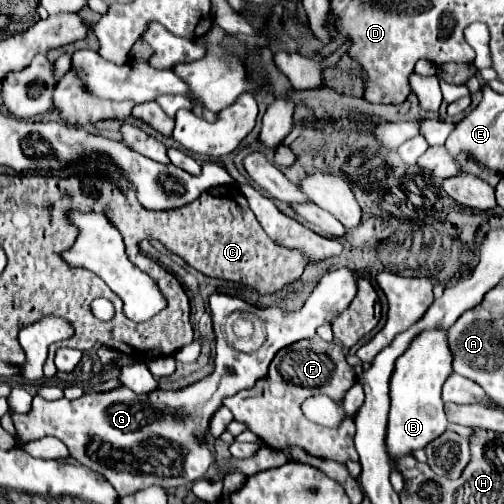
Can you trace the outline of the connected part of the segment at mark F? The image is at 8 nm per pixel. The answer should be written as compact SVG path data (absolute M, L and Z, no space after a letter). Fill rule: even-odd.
M320 337L304 339L300 343L290 345L288 349L280 349L270 363L268 375L264 379L258 379L256 387L226 397L222 405L226 405L232 411L234 419L244 423L270 449L284 451L288 447L300 447L308 455L332 459L338 463L358 461L354 449L356 427L352 419L346 419L338 429L328 429L310 423L308 419L304 419L304 415L300 415L300 405L308 395L326 393L338 401L344 397L352 383L354 369L348 365L342 347L338 347L336 343L326 343Z

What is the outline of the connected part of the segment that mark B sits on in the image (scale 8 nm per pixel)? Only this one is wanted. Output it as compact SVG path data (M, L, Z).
M432 329L432 331L422 331L406 349L404 355L396 359L394 373L390 377L390 417L388 417L388 429L386 429L386 445L388 445L388 455L390 455L390 465L392 469L398 471L396 459L402 459L404 455L412 455L416 449L424 449L432 439L440 437L448 429L448 421L442 409L442 383L446 377L452 373L452 353L446 343L446 331L442 329Z

